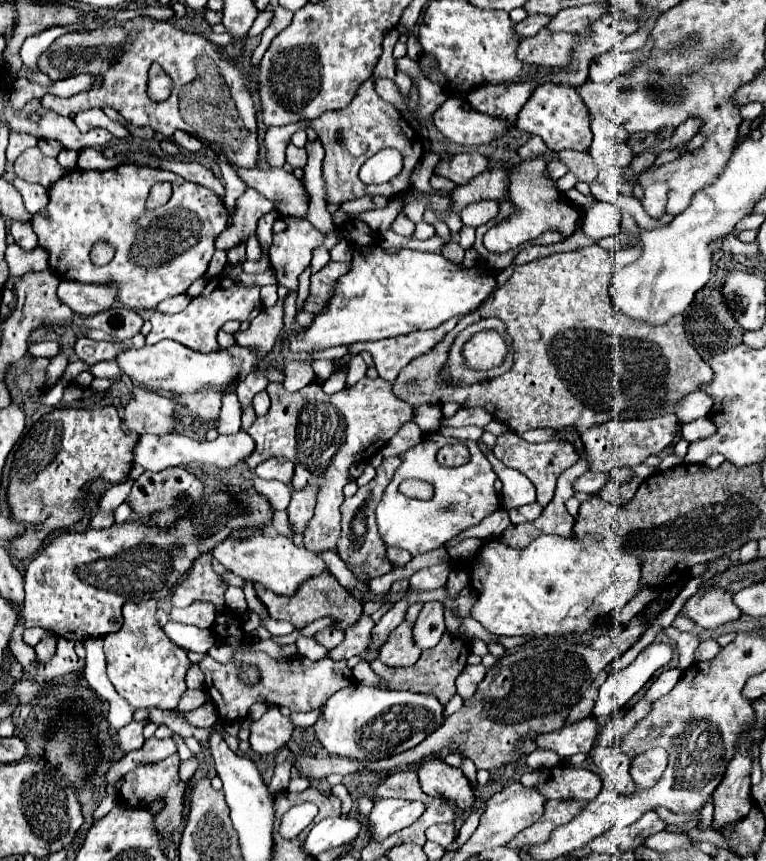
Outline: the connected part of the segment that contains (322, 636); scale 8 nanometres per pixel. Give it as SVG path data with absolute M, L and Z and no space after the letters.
M322 629L314 635L314 639L318 643L322 643L326 649L334 649L344 641L344 631L340 631L340 629Z

